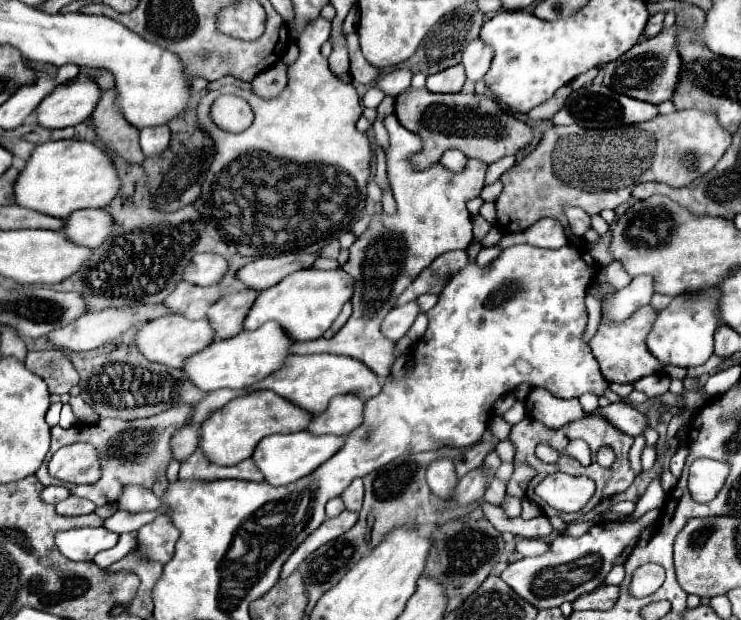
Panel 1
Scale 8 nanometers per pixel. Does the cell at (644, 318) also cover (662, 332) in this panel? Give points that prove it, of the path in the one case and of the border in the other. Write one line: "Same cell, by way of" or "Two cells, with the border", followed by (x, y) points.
Two cells, with the border (659, 313), (646, 342), (649, 351), (658, 359), (662, 368)

